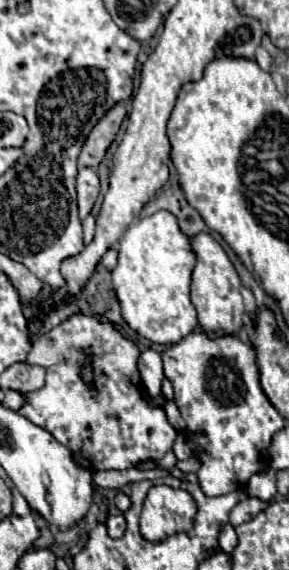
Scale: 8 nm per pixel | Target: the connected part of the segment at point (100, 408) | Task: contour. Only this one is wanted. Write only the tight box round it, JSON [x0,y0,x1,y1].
[19,314,177,470]

